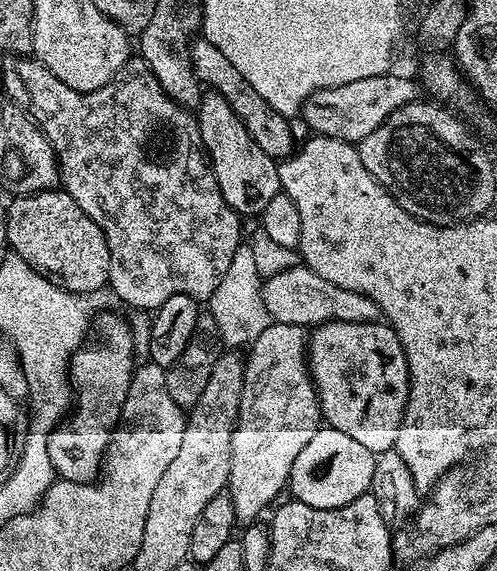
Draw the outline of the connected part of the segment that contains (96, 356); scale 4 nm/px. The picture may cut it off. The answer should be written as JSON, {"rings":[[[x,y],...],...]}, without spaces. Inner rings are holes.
{"rings":[[[109,313],[103,316],[100,314],[94,324],[93,333],[99,336],[99,342],[96,345],[87,343],[76,349],[69,362],[69,380],[74,390],[73,408],[69,416],[60,422],[47,439],[49,463],[55,470],[56,478],[82,485],[90,485],[100,476],[103,457],[107,454],[107,444],[111,441],[111,435],[123,416],[123,404],[129,395],[131,376],[135,374],[137,368],[137,360],[135,361],[137,346],[133,329],[130,329],[121,318]]]}

